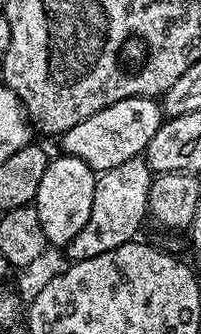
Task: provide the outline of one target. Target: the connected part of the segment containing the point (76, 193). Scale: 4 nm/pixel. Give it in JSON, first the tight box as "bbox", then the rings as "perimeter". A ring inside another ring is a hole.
{"bbox":[33,154,97,249],"perimeter":[[[60,154],[58,158],[48,162],[33,205],[37,209],[37,217],[41,217],[41,229],[45,229],[48,244],[52,248],[63,249],[73,241],[73,237],[77,237],[77,233],[81,233],[81,229],[85,229],[85,221],[89,221],[97,175],[77,157]]]}

